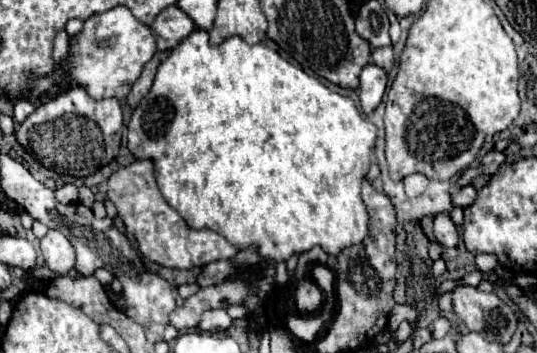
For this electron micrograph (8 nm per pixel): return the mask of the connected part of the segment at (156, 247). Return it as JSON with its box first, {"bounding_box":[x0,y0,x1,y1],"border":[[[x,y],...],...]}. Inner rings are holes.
{"bounding_box":[107,161,237,269],"border":[[[135,161],[127,167],[117,169],[109,177],[107,197],[115,203],[121,219],[127,225],[127,233],[135,235],[143,257],[163,267],[173,267],[173,269],[203,267],[211,261],[229,259],[237,253],[237,249],[223,235],[211,229],[191,229],[183,221],[183,217],[173,207],[167,205],[167,201],[157,189],[151,161]]]}

